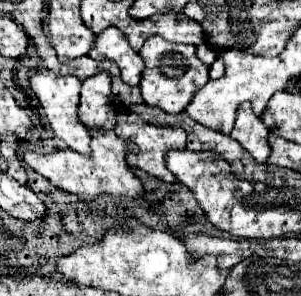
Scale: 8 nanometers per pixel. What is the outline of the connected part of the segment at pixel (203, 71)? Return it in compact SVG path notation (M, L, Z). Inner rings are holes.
M149 37L139 55L145 61L145 71L139 83L143 99L149 107L159 107L165 113L181 113L193 99L195 91L209 81L209 65L199 61L195 45L179 45L169 43L163 37Z

